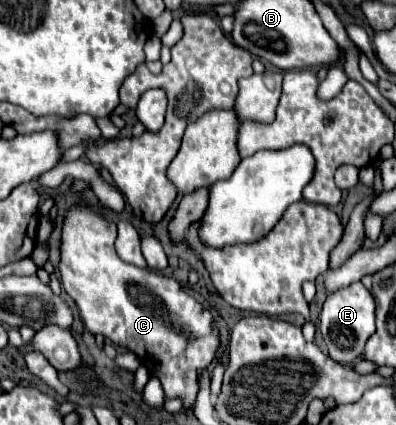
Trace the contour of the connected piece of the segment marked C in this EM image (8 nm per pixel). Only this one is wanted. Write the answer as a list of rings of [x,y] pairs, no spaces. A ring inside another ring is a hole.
[[[71,206],[63,216],[61,226],[61,260],[59,260],[59,276],[63,290],[75,300],[79,314],[89,332],[101,334],[113,344],[123,346],[135,354],[139,354],[145,368],[151,376],[159,376],[167,398],[183,398],[183,408],[191,408],[197,396],[197,370],[207,368],[215,356],[219,334],[213,326],[213,316],[207,308],[203,308],[193,296],[189,296],[181,284],[163,274],[141,270],[133,264],[123,262],[115,252],[117,224],[101,216],[99,212],[85,206]]]

